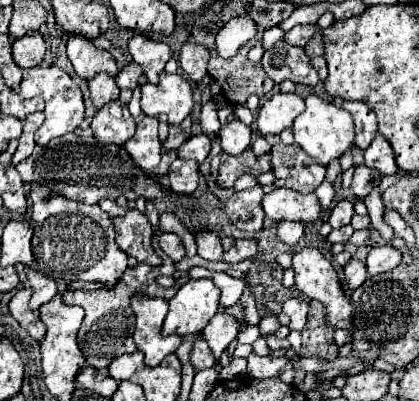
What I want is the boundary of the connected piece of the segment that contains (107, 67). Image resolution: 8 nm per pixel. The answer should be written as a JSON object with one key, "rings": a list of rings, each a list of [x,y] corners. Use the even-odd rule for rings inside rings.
{"rings":[[[70,36],[66,44],[66,54],[74,66],[74,72],[82,80],[90,80],[100,72],[110,76],[118,74],[118,64],[106,50],[98,50],[90,40],[82,36]]]}

